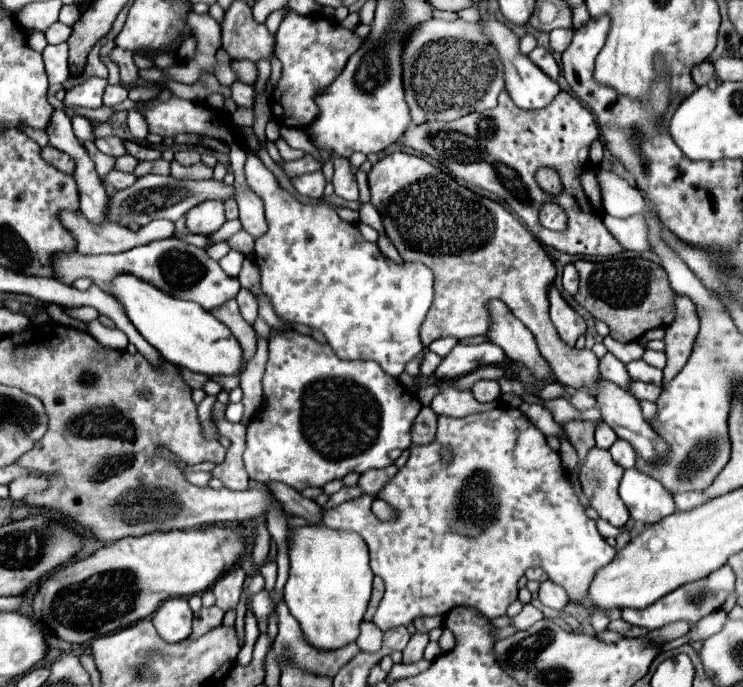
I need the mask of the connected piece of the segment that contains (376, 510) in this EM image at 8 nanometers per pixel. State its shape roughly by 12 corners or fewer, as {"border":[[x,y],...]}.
{"border":[[381,498],[373,500],[373,514],[383,522],[395,518],[393,510]]}

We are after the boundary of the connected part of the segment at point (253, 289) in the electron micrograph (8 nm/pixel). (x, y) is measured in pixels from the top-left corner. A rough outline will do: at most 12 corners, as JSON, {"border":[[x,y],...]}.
{"border":[[245,258],[237,276],[241,288],[255,298],[261,294],[259,268]]}

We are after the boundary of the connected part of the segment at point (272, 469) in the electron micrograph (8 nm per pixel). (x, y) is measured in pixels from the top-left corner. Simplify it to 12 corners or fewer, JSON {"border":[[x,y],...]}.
{"border":[[273,332],[245,470],[301,492],[391,464],[417,396]]}

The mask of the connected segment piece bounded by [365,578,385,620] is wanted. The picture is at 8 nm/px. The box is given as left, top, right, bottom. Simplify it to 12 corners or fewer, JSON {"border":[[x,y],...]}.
{"border":[[373,580],[373,596],[369,602],[365,620],[373,620],[381,598],[383,580]]}

